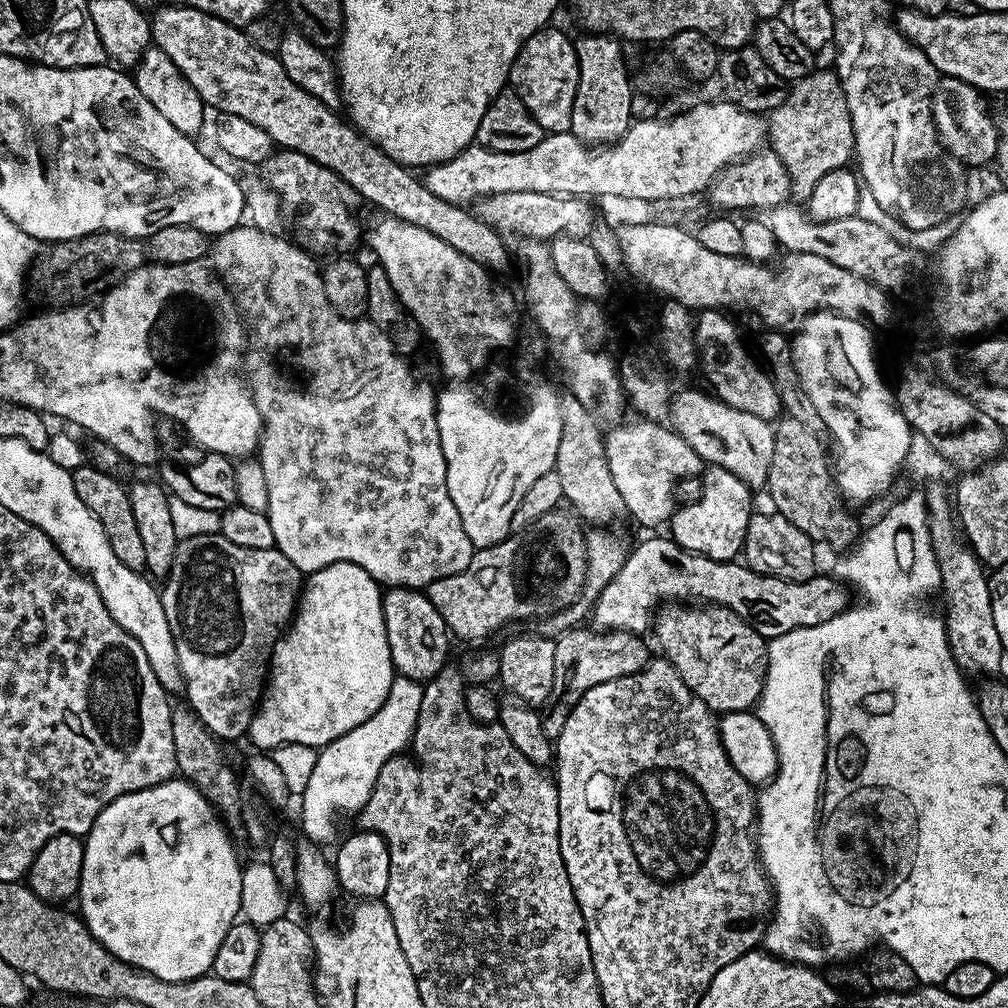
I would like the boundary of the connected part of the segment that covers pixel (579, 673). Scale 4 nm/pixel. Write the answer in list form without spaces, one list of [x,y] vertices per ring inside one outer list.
[[[577,626],[560,633],[554,650],[554,686],[540,717],[542,730],[549,738],[560,735],[570,710],[579,702],[582,694],[586,694],[586,690],[643,670],[650,653],[640,640],[643,639],[635,632],[593,630],[588,626]]]

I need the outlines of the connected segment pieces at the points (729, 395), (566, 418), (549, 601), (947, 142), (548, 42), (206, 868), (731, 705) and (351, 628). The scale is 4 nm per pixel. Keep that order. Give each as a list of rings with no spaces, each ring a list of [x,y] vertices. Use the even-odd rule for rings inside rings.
[[[710,310],[705,316],[706,328],[702,332],[703,335],[705,332],[707,338],[716,344],[716,360],[720,363],[721,374],[724,375],[724,381],[714,389],[715,393],[726,404],[733,404],[735,408],[744,408],[766,421],[775,421],[782,412],[781,391],[775,377],[764,364],[763,367],[748,352],[747,346],[740,338],[739,330],[724,317],[727,315],[718,310]]]
[[[561,395],[560,405],[562,406],[562,438],[558,438],[558,458],[556,459],[555,472],[562,481],[562,494],[564,500],[570,505],[571,511],[581,521],[589,520],[592,526],[608,526],[611,520],[625,515],[624,503],[618,494],[618,486],[614,486],[614,478],[610,478],[610,466],[606,462],[604,450],[604,436],[602,428],[596,425],[596,416],[576,396]]]
[[[571,511],[547,512],[521,532],[512,532],[502,542],[489,548],[475,549],[466,570],[430,582],[426,595],[434,610],[442,614],[442,622],[446,622],[449,633],[455,639],[457,636],[460,640],[480,640],[512,619],[550,616],[561,608],[567,608],[573,600],[581,599],[588,578],[588,541],[585,529],[580,527],[581,523]]]
[[[953,76],[941,79],[932,96],[932,117],[936,122],[936,133],[944,143],[944,149],[965,166],[991,165],[998,150],[998,130],[993,113],[984,105],[985,97],[980,89],[971,88]]]
[[[545,26],[536,32],[522,46],[522,50],[516,55],[516,61],[512,63],[510,84],[533,118],[542,126],[545,133],[567,132],[571,129],[571,111],[574,109],[575,92],[579,82],[579,60],[576,57],[576,45],[573,37],[559,32],[553,26]]]
[[[173,778],[164,784],[150,786],[146,790],[138,790],[110,802],[98,814],[94,826],[88,831],[84,840],[84,857],[82,858],[82,878],[80,879],[79,915],[84,924],[94,934],[110,954],[117,956],[122,962],[139,968],[141,972],[148,972],[154,978],[164,979],[166,982],[182,982],[207,976],[212,971],[214,954],[218,954],[218,946],[222,946],[222,938],[226,938],[226,930],[237,923],[240,913],[240,899],[242,898],[242,861],[236,857],[236,848],[232,845],[229,829],[218,815],[212,803],[197,790],[195,786],[183,778]]]
[[[672,602],[655,613],[655,632],[656,640],[664,651],[661,652],[663,659],[669,660],[685,686],[702,698],[713,713],[755,709],[764,689],[768,646],[765,637],[738,618],[738,614],[719,606],[685,606]]]
[[[338,562],[326,566],[307,577],[298,597],[298,607],[290,621],[290,627],[276,641],[264,694],[260,697],[260,703],[256,705],[256,713],[248,727],[247,739],[252,740],[254,746],[252,748],[256,750],[271,750],[283,744],[301,744],[317,750],[324,748],[330,742],[342,738],[342,734],[354,730],[354,726],[362,726],[362,722],[366,722],[374,714],[378,714],[382,702],[386,702],[386,694],[390,694],[393,679],[394,669],[390,658],[390,646],[386,638],[384,615],[382,614],[381,585],[376,583],[373,576],[366,574],[366,570],[362,570],[362,566],[354,566],[350,562]]]

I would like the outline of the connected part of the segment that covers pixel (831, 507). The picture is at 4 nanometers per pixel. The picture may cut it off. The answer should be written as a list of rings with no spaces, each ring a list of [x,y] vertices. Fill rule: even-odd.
[[[785,415],[775,425],[774,431],[774,459],[770,461],[766,485],[766,493],[776,507],[773,509],[794,522],[794,526],[798,526],[798,530],[802,530],[802,534],[809,536],[813,542],[844,548],[840,550],[851,549],[861,539],[862,524],[860,528],[859,522],[848,509],[851,507],[836,486],[836,476],[828,466],[828,456],[824,453],[826,444],[814,438],[805,423],[798,422],[790,415]]]

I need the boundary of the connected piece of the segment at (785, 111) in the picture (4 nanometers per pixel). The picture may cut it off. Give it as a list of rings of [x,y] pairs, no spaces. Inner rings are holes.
[[[818,68],[806,78],[795,81],[790,87],[787,98],[769,113],[766,123],[768,125],[767,141],[771,151],[782,158],[782,164],[790,174],[790,186],[792,187],[792,200],[807,202],[810,194],[814,194],[814,186],[818,186],[830,170],[838,170],[845,167],[853,159],[856,150],[856,135],[850,118],[849,106],[846,103],[845,91],[842,90],[840,78],[831,69]]]

